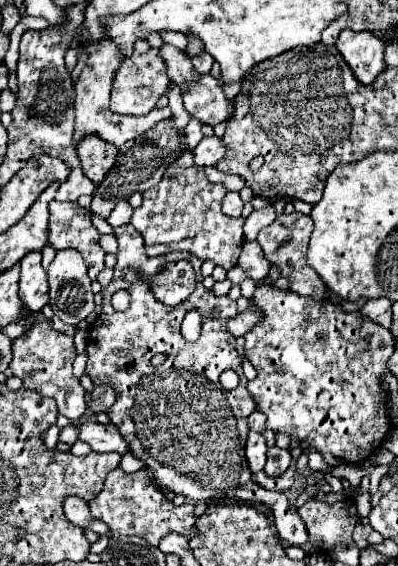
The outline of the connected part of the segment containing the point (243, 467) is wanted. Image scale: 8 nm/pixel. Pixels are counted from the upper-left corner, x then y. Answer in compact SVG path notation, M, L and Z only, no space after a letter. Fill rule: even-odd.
M133 225L117 227L117 229L113 229L113 235L119 241L115 277L101 291L103 293L101 313L97 315L93 325L89 327L87 347L85 347L85 353L87 353L85 375L93 381L93 385L109 385L115 391L115 403L107 409L111 423L127 439L131 453L137 459L143 459L147 463L149 473L153 475L153 479L159 487L169 489L175 495L183 495L191 501L207 501L207 503L211 503L211 501L257 501L257 503L263 503L263 505L273 509L275 527L279 531L279 537L285 543L289 543L289 545L307 543L309 535L307 535L305 523L297 511L291 511L287 497L279 491L267 491L267 489L263 489L251 481L251 471L249 471L243 449L245 449L245 441L247 441L247 433L249 433L247 417L255 411L255 401L249 397L249 391L245 389L247 379L243 375L241 357L235 349L235 337L227 331L227 319L229 317L217 317L217 319L209 317L209 313L213 309L219 309L219 315L237 315L237 303L231 301L229 297L217 297L209 289L203 287L203 283L201 283L201 261L197 257L183 253L183 251L173 251L173 253L165 253L165 257L149 259L149 257L145 257L147 253L143 247L143 237L137 229L133 229ZM177 259L187 259L197 273L197 287L183 305L167 307L167 305L159 303L153 297L145 279L135 281L135 283L129 283L123 279L123 273L127 269L137 269L141 273L157 273L159 267L163 267L167 261L177 261ZM119 289L125 289L131 295L131 303L125 311L115 311L111 307L111 297ZM193 309L201 313L203 327L201 327L201 337L195 343L189 343L181 335L181 321L183 321L185 313L189 313ZM157 353L167 355L167 359L163 361L161 367L151 365L151 357ZM225 369L233 369L241 379L239 387L233 391L223 389L219 383L219 375Z

